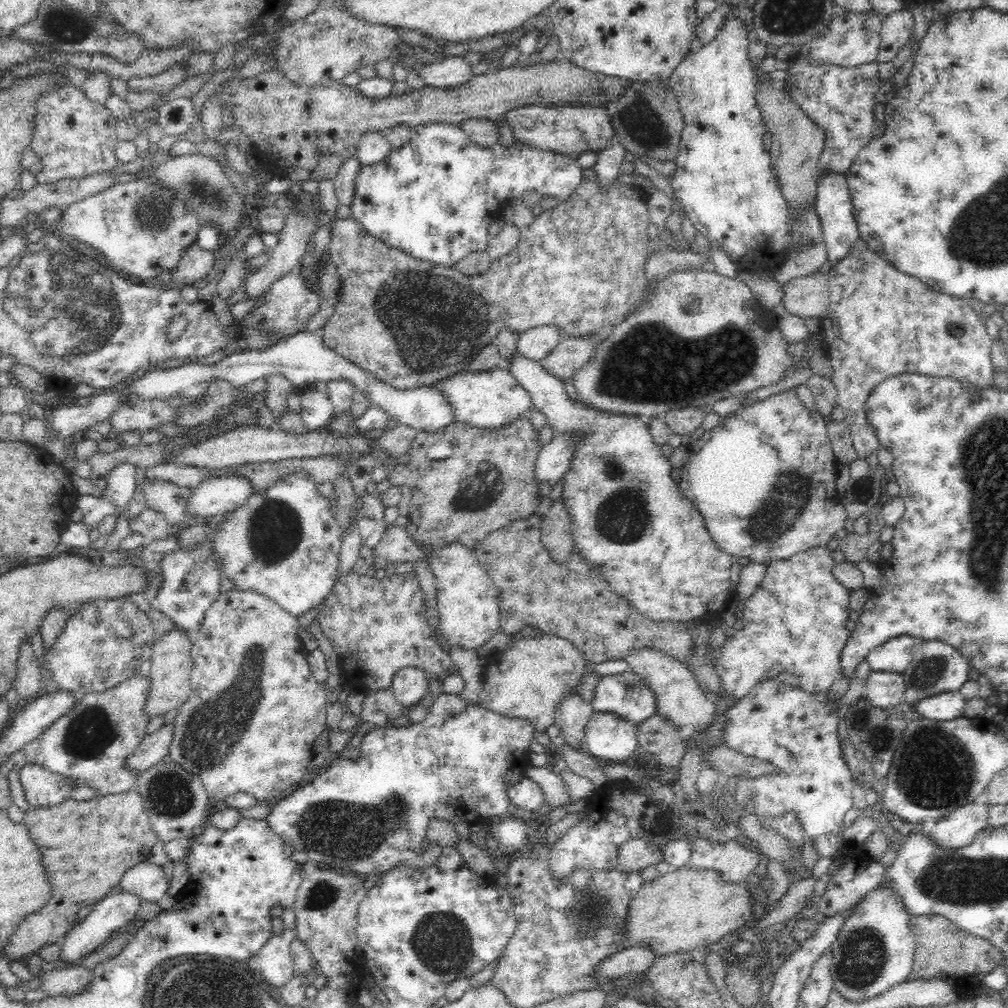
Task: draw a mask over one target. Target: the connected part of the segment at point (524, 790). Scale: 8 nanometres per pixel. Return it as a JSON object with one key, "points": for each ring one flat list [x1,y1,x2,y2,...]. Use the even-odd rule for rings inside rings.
{"points":[[526,776,516,781,516,784,508,784,506,795,508,795,513,814,518,816,526,816,536,811,544,801,540,785]]}

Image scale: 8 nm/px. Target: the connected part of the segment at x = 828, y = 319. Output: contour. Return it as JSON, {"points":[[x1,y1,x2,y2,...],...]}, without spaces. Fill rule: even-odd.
{"points":[[862,239,827,275,830,302,821,319,820,333,834,369,837,406,846,415,843,422,850,430,858,458,876,455,880,448,865,416,868,396,880,382,908,374,953,379,974,388,995,387,996,371,990,355,993,340,965,298,935,291,897,271,872,253]]}

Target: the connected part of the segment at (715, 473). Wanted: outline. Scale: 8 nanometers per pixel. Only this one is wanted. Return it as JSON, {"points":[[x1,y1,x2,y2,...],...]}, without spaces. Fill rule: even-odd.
{"points":[[792,387,753,406,738,410,723,418,722,422,715,426,715,429,705,432,702,438,686,443,689,450,689,459,682,467,684,473,681,476,681,482,678,484,680,490,686,498,691,500,693,506,704,518,705,527,709,530,716,546,720,550,733,555,735,559,765,564,775,560,786,560,796,553,825,546,827,542,834,538,834,534,838,530,844,528,847,520,841,497,838,496,834,488,834,464,837,464,838,460,828,437,825,418,818,411,807,410,798,398,796,389,796,387]]}

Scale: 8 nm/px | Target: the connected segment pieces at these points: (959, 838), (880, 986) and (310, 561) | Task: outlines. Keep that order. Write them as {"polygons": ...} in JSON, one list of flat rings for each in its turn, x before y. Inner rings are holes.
{"polygons":[[[983,798,956,808,932,827,929,837,942,849,970,845,975,834,988,825,989,808]],[[888,877,880,882,879,886,869,891,845,918,836,940,830,944,832,964,829,968,833,978,834,989,842,994,848,1001,863,1002,883,994,888,988,906,981,912,970,912,958,915,954,916,941,910,929,912,915,896,897,896,890,892,889]],[[290,473,263,493,252,495,242,508,231,511,213,540,213,556,223,576,233,580,234,588,256,590,297,617,322,603,337,581,342,530,335,520,330,501,320,495,316,487,310,477]]]}

